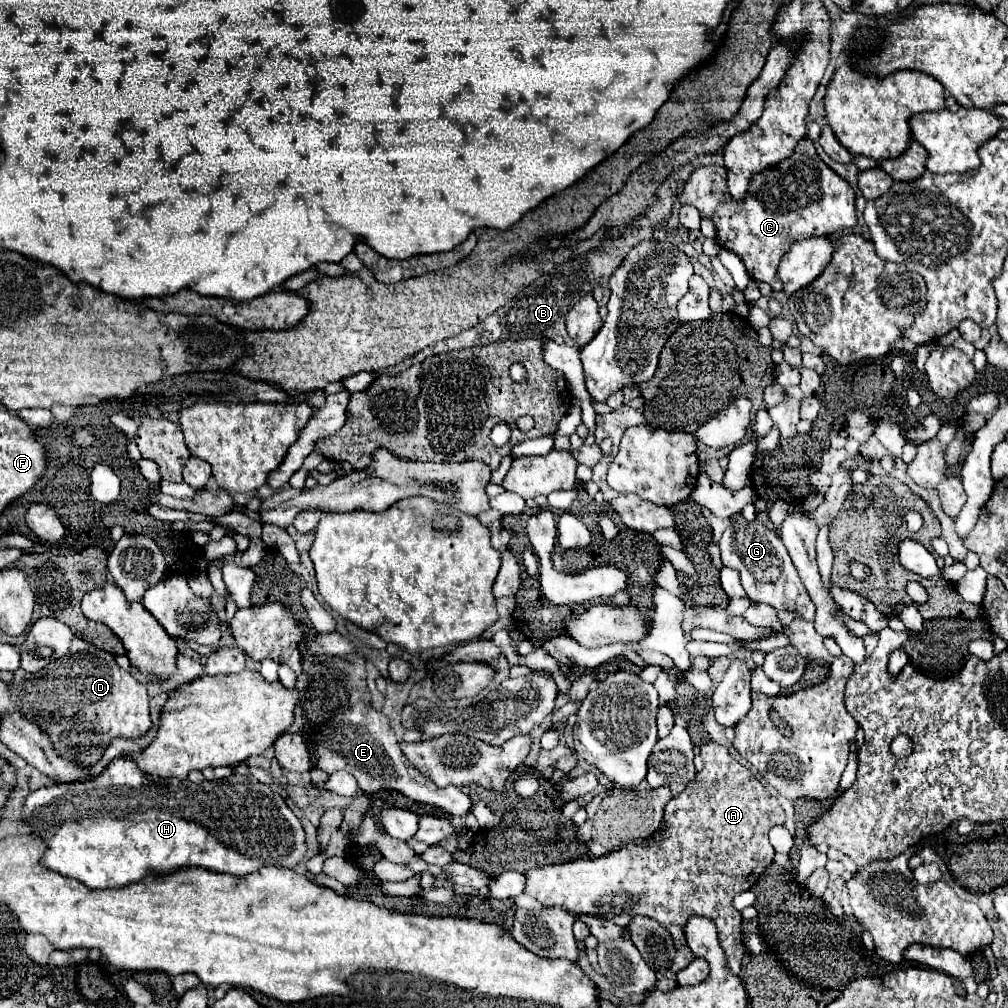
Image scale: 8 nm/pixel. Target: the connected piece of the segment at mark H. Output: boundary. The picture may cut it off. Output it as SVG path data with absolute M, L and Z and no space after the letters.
M124 754L114 758L106 766L106 770L102 770L98 776L88 778L88 782L72 782L72 784L60 782L56 786L44 786L44 788L30 792L24 800L24 822L30 824L34 836L38 836L46 842L46 850L40 856L40 864L44 864L44 868L50 868L68 878L76 878L94 890L124 888L128 884L134 884L134 882L140 882L148 876L152 876L152 872L154 874L158 874L158 870L172 872L172 870L184 868L184 866L200 866L200 868L206 868L212 872L224 872L224 874L232 874L232 876L248 876L248 874L256 872L258 868L262 868L264 862L274 862L274 866L282 866L282 868L296 868L296 864L306 854L306 834L304 834L300 820L288 808L286 800L278 792L274 792L270 786L258 782L254 776L228 776L228 778L212 780L212 782L204 780L202 784L194 784L190 780L178 780L178 778L154 780L154 778L148 778L148 774L142 774L142 770L132 762L132 758L126 758Z

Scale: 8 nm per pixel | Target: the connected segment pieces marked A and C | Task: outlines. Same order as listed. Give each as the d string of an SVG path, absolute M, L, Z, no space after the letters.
M714 740L702 742L700 758L704 760L704 770L696 774L696 782L688 784L686 790L672 798L664 808L668 830L662 844L652 844L648 848L642 844L630 844L600 858L578 858L568 864L532 868L526 874L524 894L540 900L544 906L560 906L574 916L592 914L596 918L608 918L618 926L628 926L630 918L636 914L646 914L658 920L672 934L676 944L676 958L670 966L674 974L684 970L684 966L694 960L694 954L688 950L688 944L684 940L684 926L688 918L706 916L718 928L728 970L732 970L732 974L738 974L744 954L740 926L742 918L740 912L732 908L732 898L742 890L750 890L758 876L774 860L774 848L768 842L768 830L784 822L784 810L776 798L754 778L754 774L728 754L726 746Z
M802 138L796 144L792 158L780 162L780 166L752 174L744 202L732 198L727 189L726 170L718 164L698 166L678 198L682 204L696 206L702 218L714 220L720 246L738 254L748 274L754 280L770 284L774 292L782 290L782 282L776 276L778 262L794 242L842 232L854 228L858 222L854 188L820 160L808 138Z

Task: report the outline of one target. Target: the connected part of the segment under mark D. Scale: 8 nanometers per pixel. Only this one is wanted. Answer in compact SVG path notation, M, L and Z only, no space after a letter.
M80 638L72 640L72 648L68 656L58 658L56 662L50 662L48 666L44 666L44 670L36 674L26 672L24 668L18 668L14 672L10 686L14 684L20 684L22 712L26 714L26 718L30 722L36 722L50 736L56 754L60 754L62 758L68 758L70 762L80 762L80 766L84 764L96 766L114 738L140 738L152 726L146 686L140 684L130 672L120 670L112 654L98 650Z

